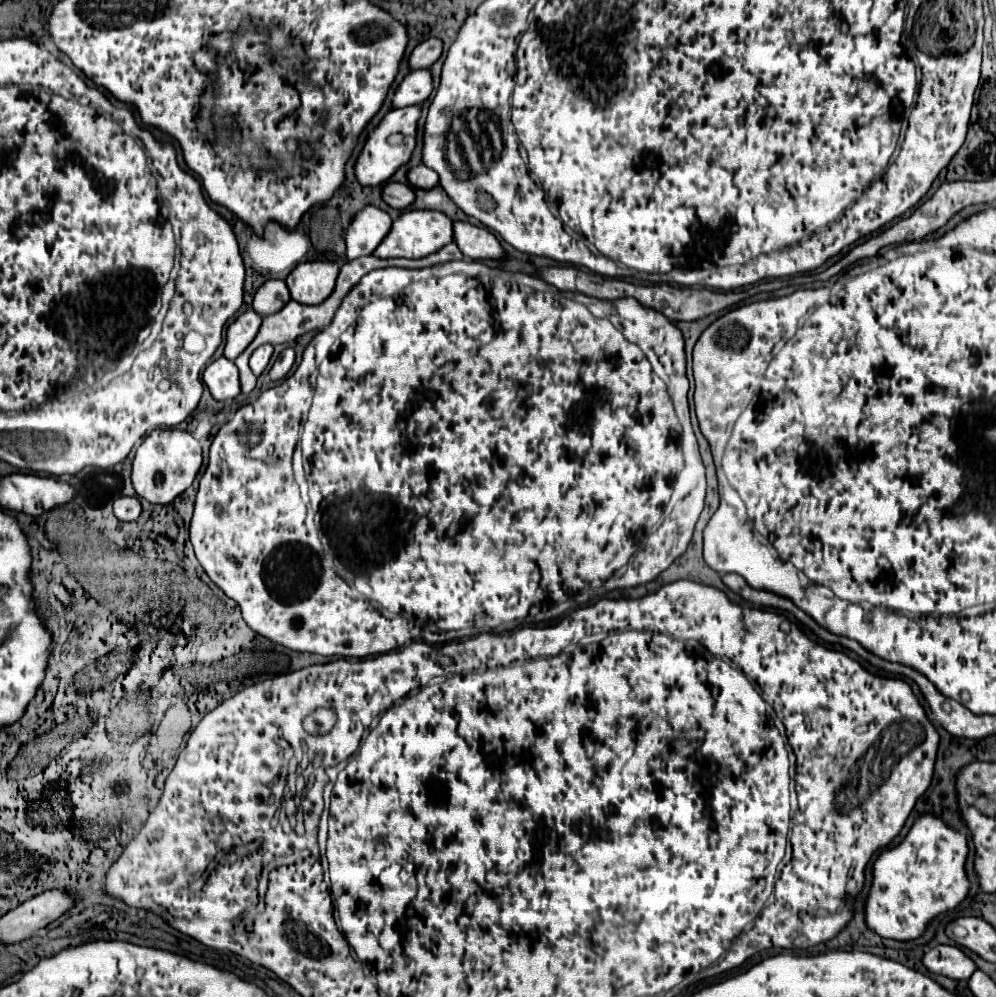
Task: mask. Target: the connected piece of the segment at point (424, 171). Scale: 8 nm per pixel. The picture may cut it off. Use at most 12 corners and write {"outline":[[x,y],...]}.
{"outline":[[427,166],[411,168],[409,184],[431,190],[439,174]]}

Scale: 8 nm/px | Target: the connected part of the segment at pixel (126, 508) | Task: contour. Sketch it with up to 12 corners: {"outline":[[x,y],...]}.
{"outline":[[129,496],[117,498],[115,516],[133,522],[141,514],[141,502]]}

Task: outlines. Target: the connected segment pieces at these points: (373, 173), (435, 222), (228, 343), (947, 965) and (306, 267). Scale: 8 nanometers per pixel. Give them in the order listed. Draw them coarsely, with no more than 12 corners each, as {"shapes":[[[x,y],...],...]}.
{"shapes":[[[421,104],[395,108],[355,164],[365,186],[385,184],[411,160]],[[407,210],[373,252],[423,258],[453,242],[443,212]],[[243,312],[225,338],[225,358],[235,360],[257,336],[261,316]],[[939,944],[923,964],[941,976],[969,980],[975,962],[959,946]],[[303,262],[287,276],[293,300],[317,306],[333,292],[337,264]]]}

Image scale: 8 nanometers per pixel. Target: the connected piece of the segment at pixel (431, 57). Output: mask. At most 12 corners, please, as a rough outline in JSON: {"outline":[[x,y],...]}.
{"outline":[[429,38],[413,50],[409,66],[431,68],[443,52],[443,40]]}

